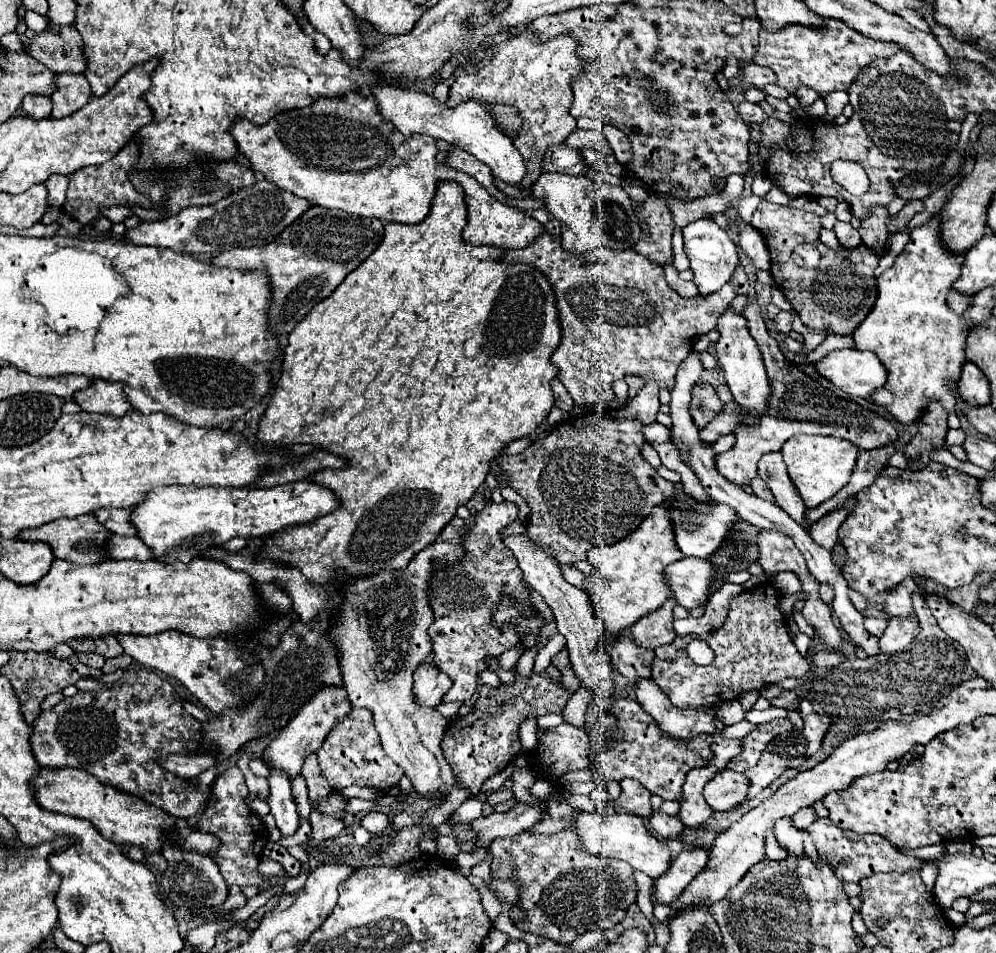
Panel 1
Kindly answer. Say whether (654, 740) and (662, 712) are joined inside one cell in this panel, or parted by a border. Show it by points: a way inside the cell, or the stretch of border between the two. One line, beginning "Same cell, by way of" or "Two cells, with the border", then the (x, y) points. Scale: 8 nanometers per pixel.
Two cells, with the border (637, 701), (642, 705), (644, 711), (649, 713), (653, 720), (656, 720), (661, 732), (673, 737), (675, 740), (688, 742), (701, 732), (712, 733)

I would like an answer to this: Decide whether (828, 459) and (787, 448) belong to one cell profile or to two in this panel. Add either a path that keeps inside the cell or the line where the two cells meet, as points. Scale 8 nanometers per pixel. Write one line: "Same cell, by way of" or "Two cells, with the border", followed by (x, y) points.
Same cell, by way of (809, 449)

